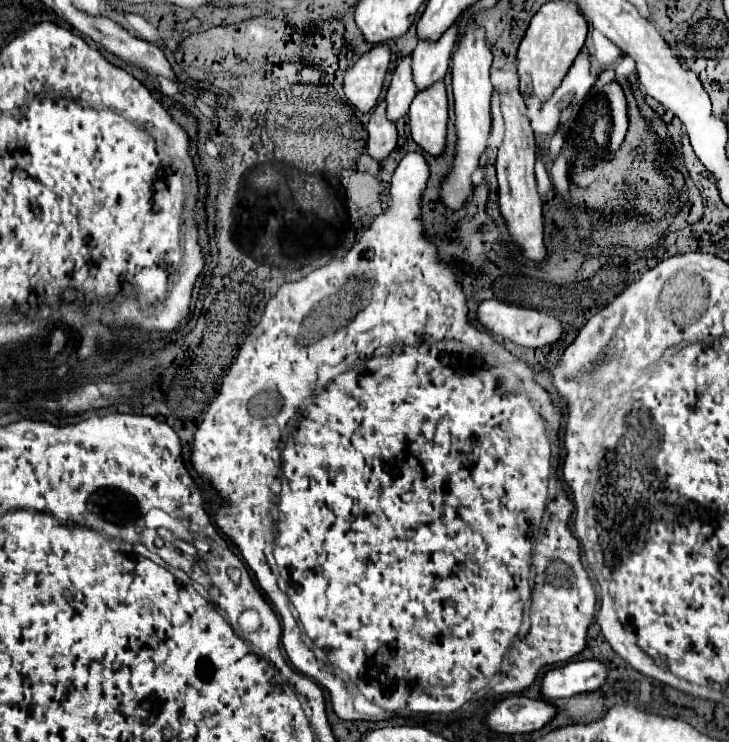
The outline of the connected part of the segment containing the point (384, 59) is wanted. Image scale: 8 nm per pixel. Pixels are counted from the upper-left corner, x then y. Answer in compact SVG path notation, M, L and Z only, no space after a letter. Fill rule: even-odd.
M387 43L375 45L367 51L347 73L343 79L347 101L359 111L369 111L375 107L377 97L383 89L385 73L389 69L391 49Z

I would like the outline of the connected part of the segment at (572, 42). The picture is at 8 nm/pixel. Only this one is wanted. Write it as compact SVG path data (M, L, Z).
M565 1L545 3L531 19L531 25L517 51L517 75L521 81L519 85L521 95L523 97L535 95L541 101L541 105L547 103L549 97L565 79L577 53L581 51L585 35L587 35L587 21L575 5L569 5Z

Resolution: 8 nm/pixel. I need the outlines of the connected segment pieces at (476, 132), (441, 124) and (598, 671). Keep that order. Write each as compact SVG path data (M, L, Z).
M469 27L461 35L459 47L453 55L453 99L455 99L455 129L457 129L457 143L455 143L455 157L453 163L439 185L439 199L441 203L451 209L463 209L475 195L475 183L471 175L481 171L481 155L487 151L487 139L491 131L491 95L493 85L489 79L493 55L485 45L485 31L481 27Z
M443 81L423 89L411 103L409 109L409 127L413 141L431 155L441 155L447 135L447 95Z
M571 661L561 667L553 667L543 675L541 697L555 701L595 691L605 683L605 677L607 671L599 661Z

